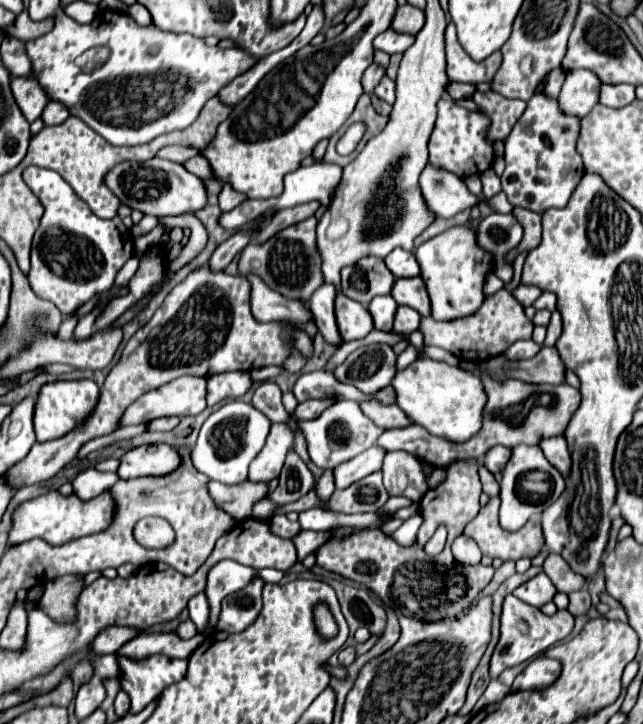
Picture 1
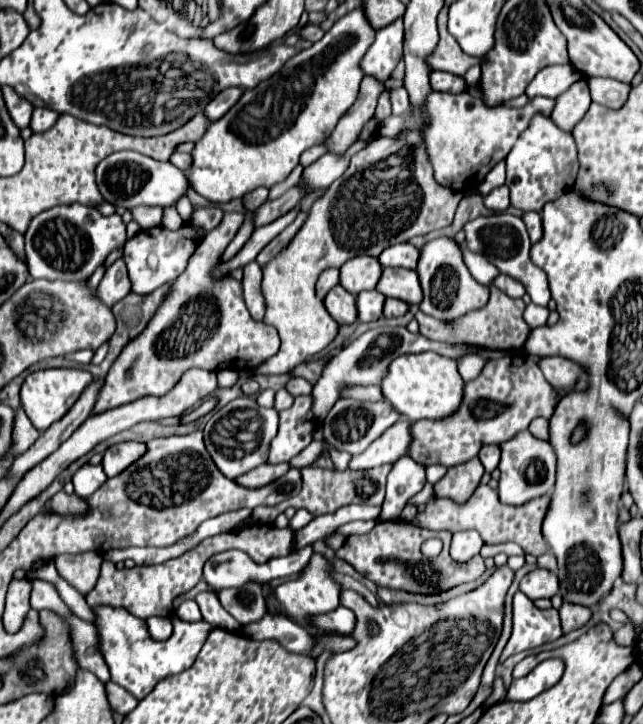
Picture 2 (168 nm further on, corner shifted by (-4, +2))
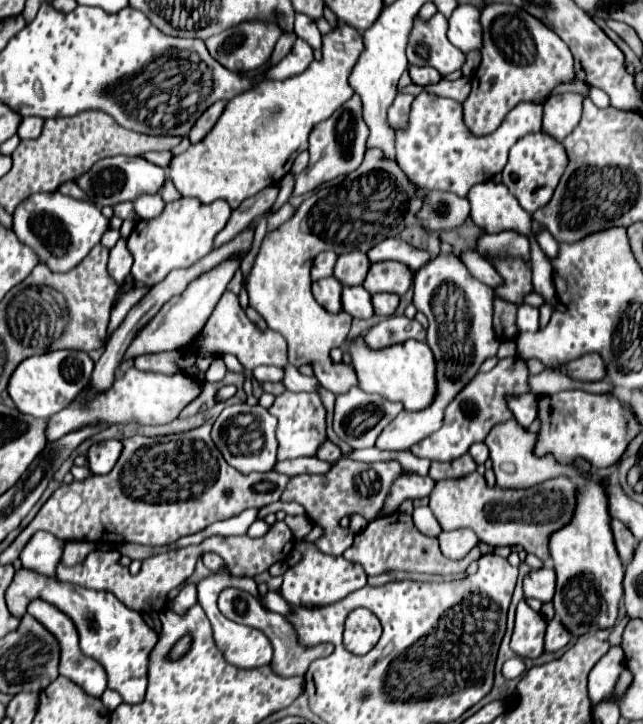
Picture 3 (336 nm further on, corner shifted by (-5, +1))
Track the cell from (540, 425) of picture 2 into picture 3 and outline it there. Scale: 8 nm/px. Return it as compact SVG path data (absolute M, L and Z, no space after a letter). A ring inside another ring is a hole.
M519 395L519 397L509 397L507 399L513 415L515 415L515 421L521 425L521 427L529 427L535 417L537 417L537 395Z

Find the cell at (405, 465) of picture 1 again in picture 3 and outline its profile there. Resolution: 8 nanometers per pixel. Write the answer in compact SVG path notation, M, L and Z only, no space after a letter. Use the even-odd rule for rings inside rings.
M401 471L399 479L391 485L391 491L387 493L387 499L383 503L383 515L391 515L399 511L401 503L407 499L427 497L433 487L435 487L435 481L431 477L421 477L417 473Z

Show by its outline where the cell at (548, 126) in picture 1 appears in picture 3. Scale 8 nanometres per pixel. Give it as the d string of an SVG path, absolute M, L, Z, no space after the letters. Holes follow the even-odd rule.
M537 131L537 133L525 135L523 139L519 139L519 143L511 147L509 161L503 169L503 183L517 197L519 205L525 211L535 213L539 207L551 201L551 195L559 185L559 179L565 167L567 167L567 153L563 151L563 145L555 137L547 135L545 131Z

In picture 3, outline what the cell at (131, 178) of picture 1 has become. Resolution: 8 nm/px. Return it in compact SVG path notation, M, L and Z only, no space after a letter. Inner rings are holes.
M115 155L115 157L105 157L101 161L97 161L89 173L81 175L77 185L91 197L91 201L97 207L105 207L105 205L119 205L125 201L135 201L141 195L155 195L163 189L165 185L165 169L161 169L159 165L143 159L143 157L127 157L127 155Z

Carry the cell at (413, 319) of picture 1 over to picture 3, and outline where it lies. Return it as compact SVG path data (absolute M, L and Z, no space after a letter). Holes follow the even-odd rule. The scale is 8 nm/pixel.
M377 293L377 295L373 295L375 315L391 317L391 315L395 315L397 305L399 305L399 297L393 295L393 293Z

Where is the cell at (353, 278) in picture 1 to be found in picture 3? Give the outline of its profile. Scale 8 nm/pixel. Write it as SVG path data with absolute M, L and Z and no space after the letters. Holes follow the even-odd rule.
M361 251L339 255L335 263L335 279L345 287L363 285L363 279L367 277L369 267L371 267L371 261Z

